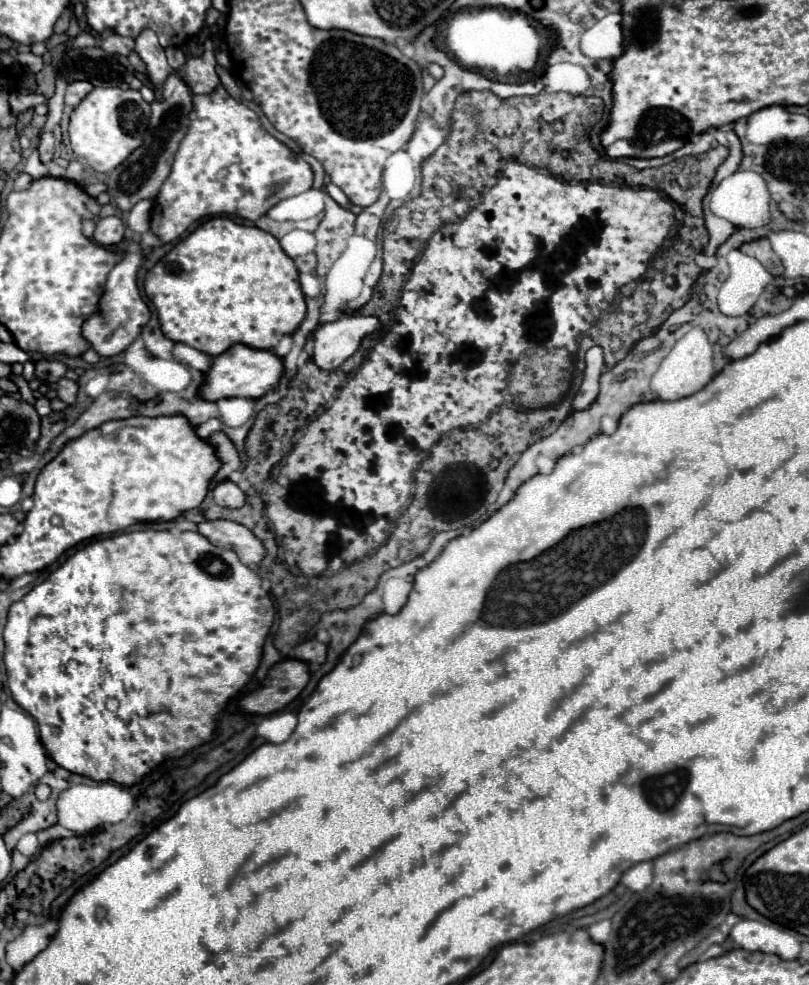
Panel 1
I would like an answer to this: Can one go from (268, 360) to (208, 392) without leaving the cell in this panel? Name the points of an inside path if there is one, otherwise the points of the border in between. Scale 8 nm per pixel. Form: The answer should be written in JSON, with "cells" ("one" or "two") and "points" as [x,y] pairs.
{"cells":"one","points":[[268,373],[248,387],[232,391]]}

